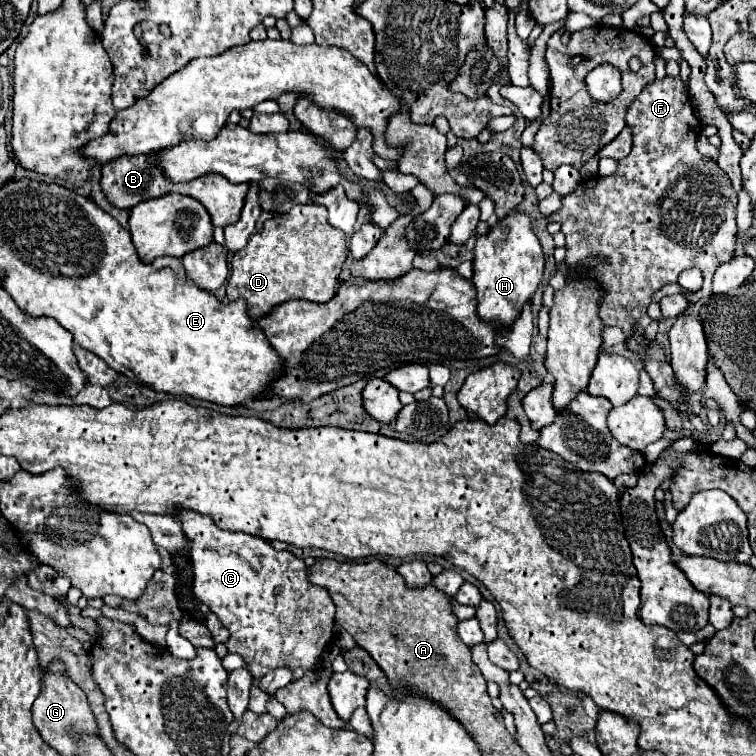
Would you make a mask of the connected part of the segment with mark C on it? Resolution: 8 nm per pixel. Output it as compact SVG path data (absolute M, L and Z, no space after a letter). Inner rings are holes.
M182 510L178 512L182 530L190 540L190 556L194 566L194 594L202 604L206 604L218 620L230 630L226 642L228 652L240 654L246 668L254 676L264 676L276 668L288 668L292 680L302 678L318 662L322 662L326 648L334 644L334 614L336 604L332 602L324 586L310 582L308 566L302 558L288 550L276 550L270 542L244 532L224 532L214 526L212 518L198 512Z

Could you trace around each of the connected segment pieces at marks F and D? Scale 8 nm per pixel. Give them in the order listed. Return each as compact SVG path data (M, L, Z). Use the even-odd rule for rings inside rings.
M666 76L664 80L652 82L644 88L644 94L636 98L626 114L626 124L632 128L634 146L632 152L620 160L618 170L612 176L598 176L580 182L580 186L562 198L562 208L548 216L548 222L560 222L566 236L566 272L572 274L576 266L582 266L584 260L602 256L602 262L594 262L586 268L586 274L596 280L602 288L600 298L600 318L606 326L618 326L626 336L632 336L636 328L644 330L646 340L656 338L658 320L652 320L646 314L646 308L662 286L678 280L680 272L688 268L698 268L703 276L703 293L689 296L690 305L702 298L712 296L712 279L718 264L734 256L736 246L736 192L730 186L728 178L722 178L720 166L704 158L696 150L698 122L694 108L690 104L688 92L680 78ZM658 150L656 156L650 152Z
M316 204L294 206L290 212L268 220L264 224L262 232L252 234L248 238L248 244L234 254L232 276L230 276L228 288L226 288L228 300L230 302L234 302L238 298L246 300L248 316L252 320L270 312L272 306L278 306L278 304L282 304L286 300L294 300L294 298L304 298L304 300L310 300L310 302L328 302L336 294L338 274L342 270L346 256L348 256L346 234L342 230L328 226L324 206L316 206Z

